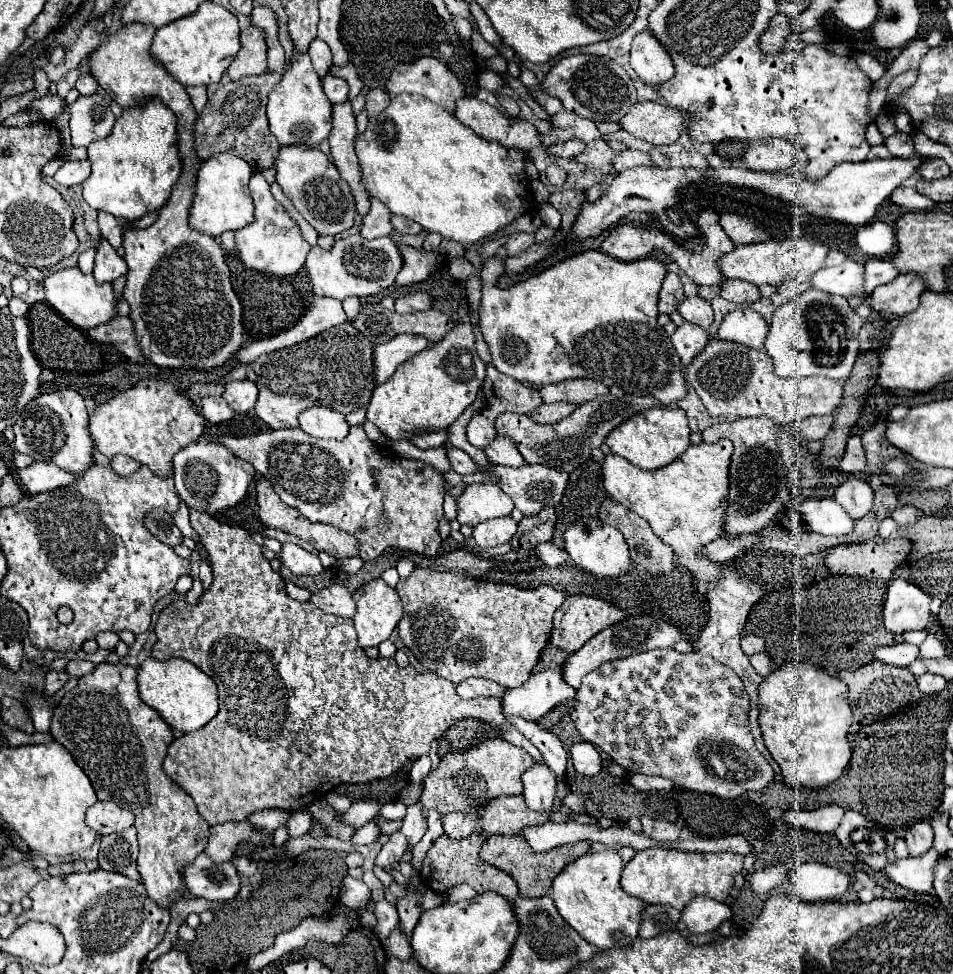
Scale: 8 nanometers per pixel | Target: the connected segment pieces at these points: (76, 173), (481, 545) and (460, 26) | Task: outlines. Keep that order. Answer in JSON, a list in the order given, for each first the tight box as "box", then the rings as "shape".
[{"box":[54,160,90,186],"shape":[[[82,160],[82,162],[64,162],[64,166],[54,174],[54,180],[60,184],[60,186],[76,186],[76,184],[82,184],[86,178],[90,176],[90,164],[88,160]]]},{"box":[472,516,516,558],"shape":[[[510,516],[504,518],[492,518],[484,520],[478,526],[474,526],[472,539],[474,548],[483,558],[494,558],[499,555],[491,554],[491,550],[502,548],[509,544],[512,536],[516,534],[516,522]]]},{"box":[453,16,472,40],"shape":[[[454,16],[453,22],[455,25],[456,32],[459,34],[459,36],[462,39],[469,40],[472,33],[472,26],[470,22],[467,19],[460,16]]]}]

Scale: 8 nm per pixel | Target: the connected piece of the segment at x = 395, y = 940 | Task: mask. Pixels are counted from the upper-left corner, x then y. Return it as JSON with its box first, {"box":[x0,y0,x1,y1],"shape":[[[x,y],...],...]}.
{"box":[384,926,412,958],"shape":[[[396,926],[394,932],[390,932],[390,936],[384,940],[384,948],[388,954],[396,956],[396,958],[410,958],[412,956],[412,948],[410,948],[410,940],[408,936],[402,932],[402,926]]]}

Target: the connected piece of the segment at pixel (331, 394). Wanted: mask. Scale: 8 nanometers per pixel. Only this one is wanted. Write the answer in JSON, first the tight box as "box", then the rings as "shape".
{"box":[226,322,374,430],"shape":[[[344,322],[344,326],[324,330],[324,334],[306,342],[262,354],[250,364],[238,365],[226,375],[226,380],[243,380],[245,374],[254,372],[254,382],[260,390],[254,416],[272,430],[296,428],[298,414],[308,406],[330,406],[342,414],[348,414],[368,404],[374,390],[372,348],[374,346],[350,322]]]}

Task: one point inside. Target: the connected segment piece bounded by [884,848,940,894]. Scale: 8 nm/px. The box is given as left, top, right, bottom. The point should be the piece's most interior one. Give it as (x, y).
(915, 874)

